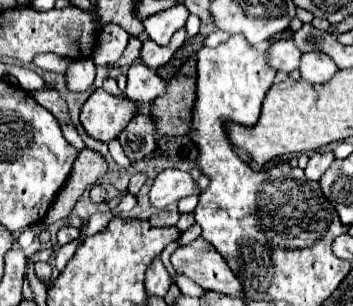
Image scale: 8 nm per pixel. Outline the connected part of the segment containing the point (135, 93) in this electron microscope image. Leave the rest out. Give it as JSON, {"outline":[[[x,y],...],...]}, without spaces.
{"outline":[[[135,63],[129,67],[125,89],[127,99],[139,105],[147,105],[161,95],[165,95],[165,81],[153,69],[149,69],[143,63]]]}

